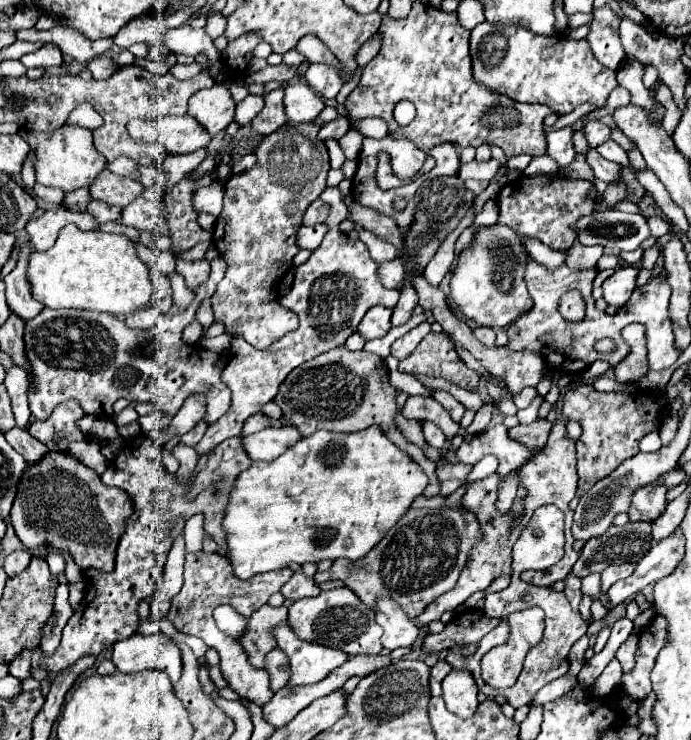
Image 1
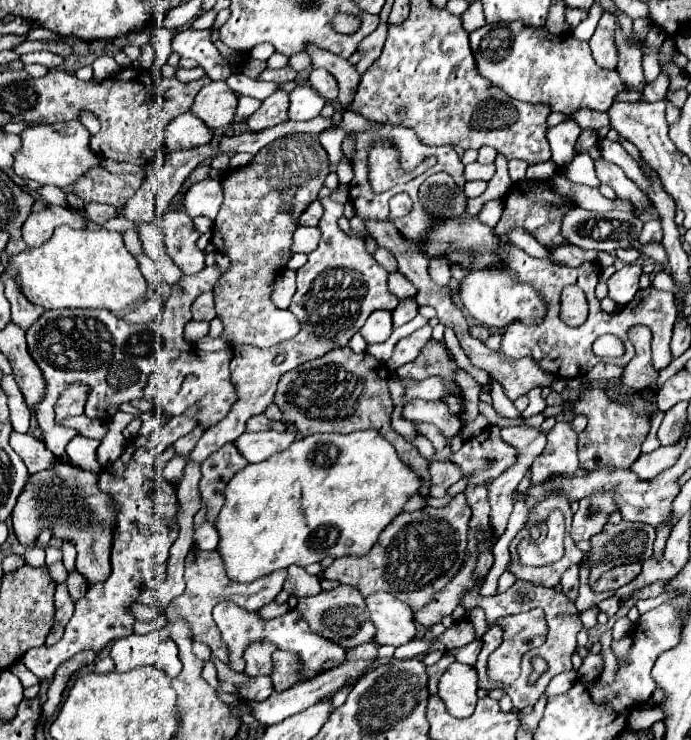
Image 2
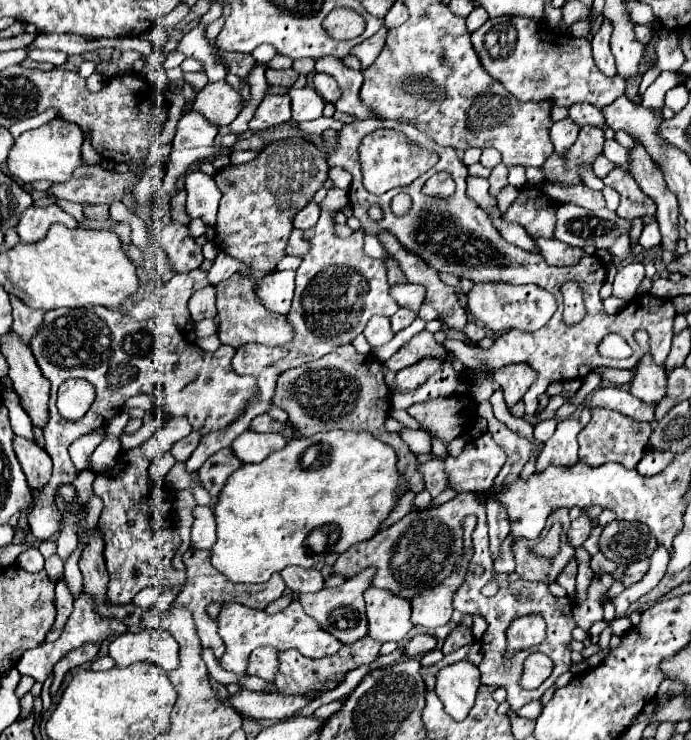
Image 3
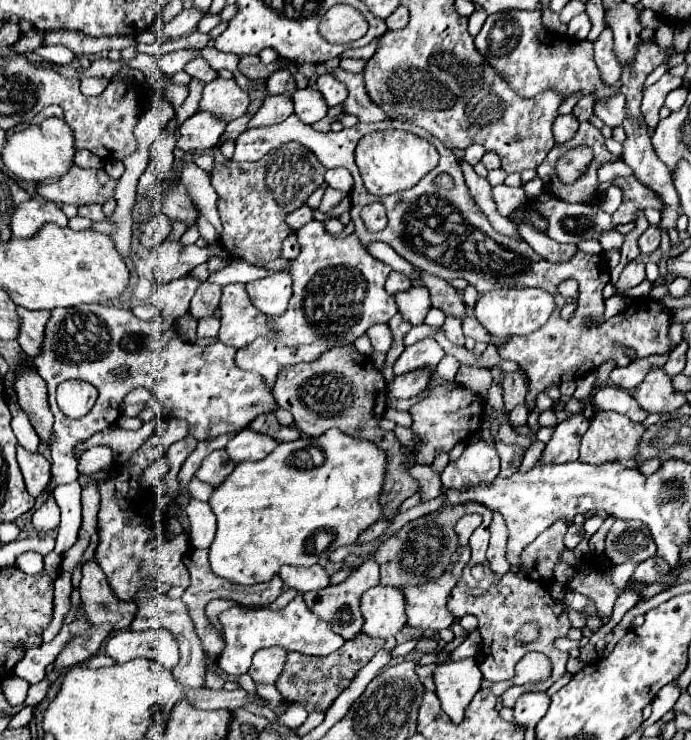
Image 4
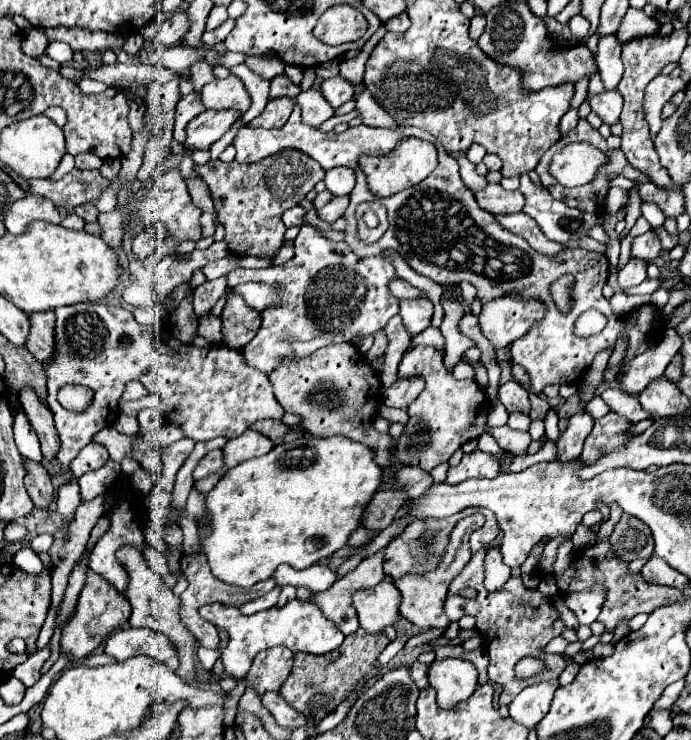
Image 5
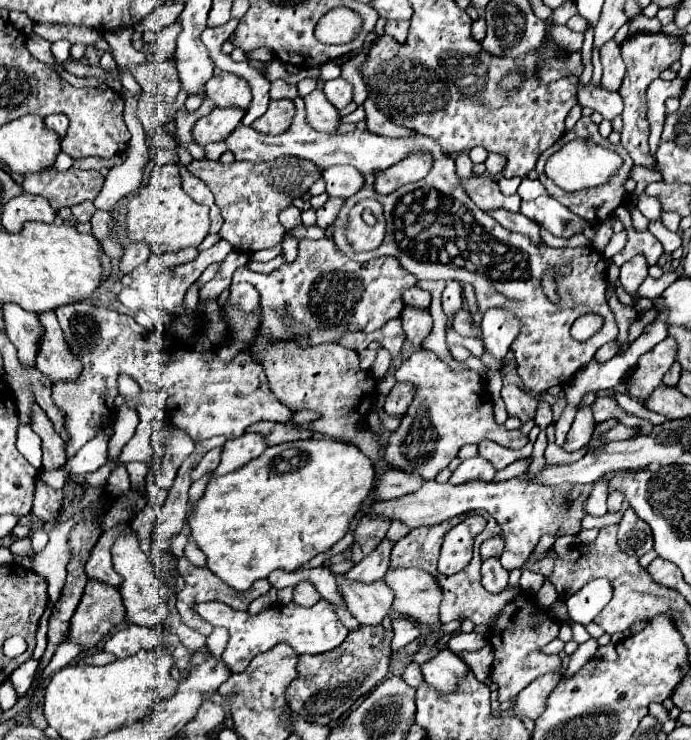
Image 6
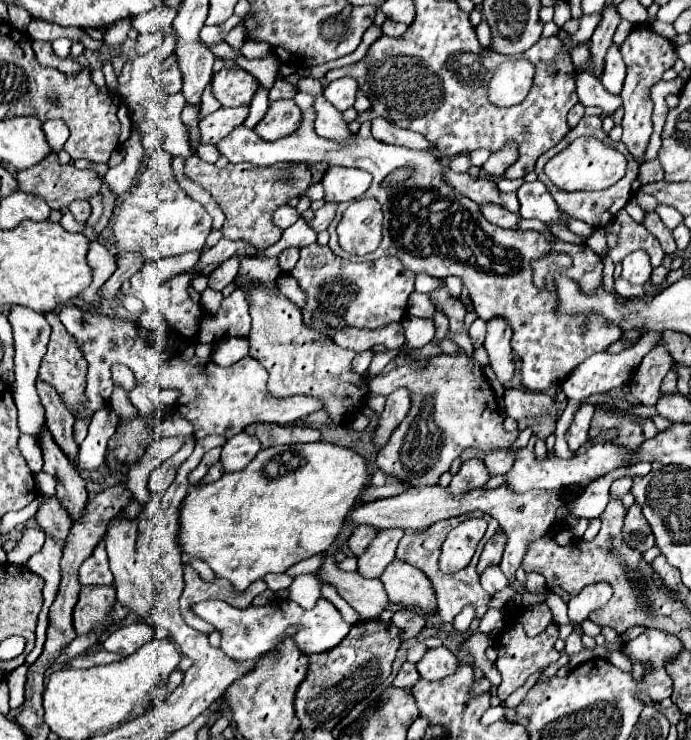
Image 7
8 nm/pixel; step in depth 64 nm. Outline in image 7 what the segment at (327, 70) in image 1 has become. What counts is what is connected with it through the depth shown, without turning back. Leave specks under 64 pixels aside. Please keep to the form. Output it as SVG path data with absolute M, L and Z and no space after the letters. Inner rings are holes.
M340 78L340 80L334 80L332 84L328 84L324 88L324 96L326 96L326 100L338 112L344 112L344 110L354 106L354 102L356 102L356 90L358 90L356 80L352 80L352 78Z

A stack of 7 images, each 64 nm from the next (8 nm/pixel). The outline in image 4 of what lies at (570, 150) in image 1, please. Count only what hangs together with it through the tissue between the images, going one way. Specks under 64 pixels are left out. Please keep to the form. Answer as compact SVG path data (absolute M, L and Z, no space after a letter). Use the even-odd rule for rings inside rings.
M566 114L566 116L558 116L554 122L554 138L558 144L570 140L578 130L578 120L574 114Z

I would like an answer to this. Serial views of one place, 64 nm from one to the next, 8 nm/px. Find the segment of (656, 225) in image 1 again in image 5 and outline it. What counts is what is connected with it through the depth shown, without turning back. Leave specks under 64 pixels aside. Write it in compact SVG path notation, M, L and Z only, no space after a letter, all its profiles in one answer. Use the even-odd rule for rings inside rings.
M648 230L646 234L636 236L636 238L632 240L630 256L648 262L648 260L654 260L654 258L660 254L660 250L662 250L662 246L660 246L658 236L656 236L652 230Z

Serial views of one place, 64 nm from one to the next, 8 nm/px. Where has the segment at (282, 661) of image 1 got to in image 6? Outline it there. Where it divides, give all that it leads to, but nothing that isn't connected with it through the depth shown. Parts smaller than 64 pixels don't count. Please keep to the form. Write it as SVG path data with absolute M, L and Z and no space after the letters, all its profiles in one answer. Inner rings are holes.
M382 624L376 628L368 628L368 626L358 626L356 630L352 630L344 644L340 644L340 648L334 648L332 652L324 652L324 654L316 654L316 656L300 656L298 662L298 678L290 684L288 688L288 704L292 708L292 712L300 714L304 720L312 722L312 724L330 724L332 720L338 720L360 696L372 692L372 688L376 688L388 674L388 666L390 666L390 658L392 658L392 648L390 642L394 638L392 630L386 630Z

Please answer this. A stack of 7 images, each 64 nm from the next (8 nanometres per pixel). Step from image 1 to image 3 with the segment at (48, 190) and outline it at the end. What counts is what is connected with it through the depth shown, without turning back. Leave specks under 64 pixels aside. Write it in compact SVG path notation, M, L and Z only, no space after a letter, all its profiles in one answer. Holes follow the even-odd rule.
M51 196L55 203L60 206L65 212L73 216L77 221L82 221L85 219L83 213L83 205L80 203L70 202L68 200L60 200Z

